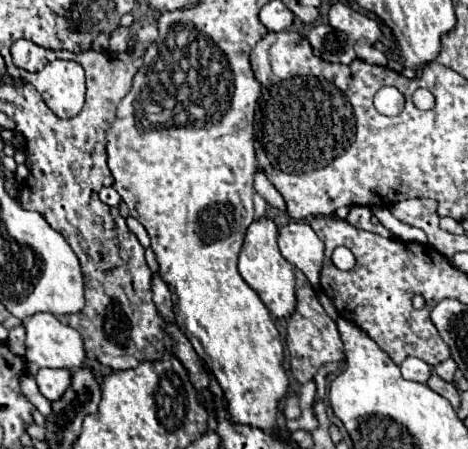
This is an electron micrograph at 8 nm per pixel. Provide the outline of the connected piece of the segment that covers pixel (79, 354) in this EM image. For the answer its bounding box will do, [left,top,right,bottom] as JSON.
[25,313,85,375]

